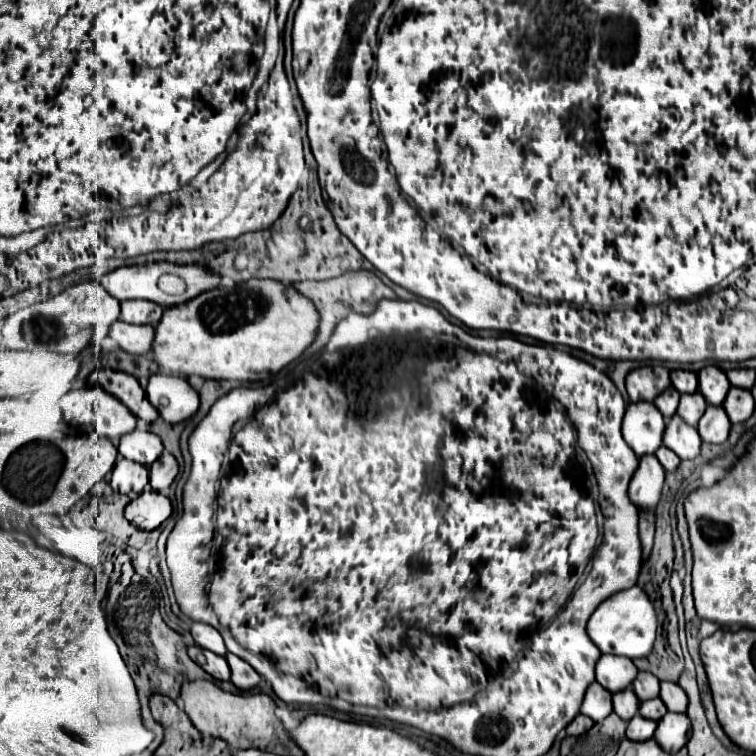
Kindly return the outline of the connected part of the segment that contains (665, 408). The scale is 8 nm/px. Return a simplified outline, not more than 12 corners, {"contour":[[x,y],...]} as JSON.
{"contour":[[666,388],[654,404],[668,420],[676,414],[680,392]]}

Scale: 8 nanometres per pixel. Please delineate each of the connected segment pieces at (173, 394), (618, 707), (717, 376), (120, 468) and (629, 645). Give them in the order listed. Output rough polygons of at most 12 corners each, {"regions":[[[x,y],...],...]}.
{"regions":[[[152,374],[146,394],[170,424],[198,410],[180,376]],[[634,688],[612,696],[614,712],[622,720],[638,714],[640,700]],[[714,364],[698,372],[698,390],[708,404],[722,404],[730,382]],[[118,458],[112,488],[140,494],[148,484],[148,468]],[[632,586],[588,622],[604,654],[644,658],[656,638],[652,602]]]}

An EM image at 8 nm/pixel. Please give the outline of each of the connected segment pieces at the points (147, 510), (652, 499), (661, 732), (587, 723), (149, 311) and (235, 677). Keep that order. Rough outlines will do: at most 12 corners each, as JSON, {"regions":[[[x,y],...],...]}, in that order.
{"regions":[[[146,488],[126,506],[142,530],[158,528],[172,514],[170,498]],[[654,454],[640,456],[630,480],[630,500],[654,514],[664,468]],[[668,712],[658,722],[654,740],[668,754],[684,748],[690,718]],[[578,716],[566,726],[568,736],[580,736],[594,726],[594,720]],[[124,300],[122,320],[156,326],[162,306],[148,300]],[[226,654],[232,682],[240,690],[258,686],[260,676],[242,658]]]}

